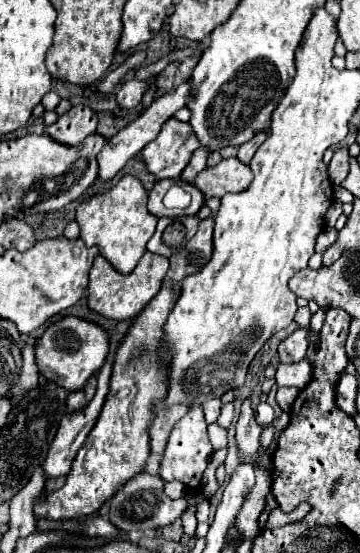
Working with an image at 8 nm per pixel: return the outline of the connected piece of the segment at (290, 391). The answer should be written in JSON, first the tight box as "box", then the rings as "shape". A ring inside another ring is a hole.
{"box":[276,386,300,412],"shape":[[[290,386],[290,388],[278,388],[276,400],[278,400],[278,404],[282,406],[284,412],[290,412],[292,400],[296,400],[298,394],[300,394],[300,388],[296,388],[296,386]]]}

